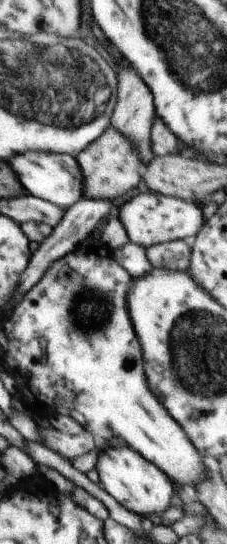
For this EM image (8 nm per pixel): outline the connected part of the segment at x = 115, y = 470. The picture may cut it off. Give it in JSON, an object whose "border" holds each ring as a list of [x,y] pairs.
{"border":[[[107,448],[98,457],[96,470],[107,494],[110,494],[121,506],[151,521],[150,523],[156,521],[157,515],[163,514],[167,508],[172,506],[171,498],[175,496],[176,491],[172,480],[161,468],[145,460],[133,448]]]}

